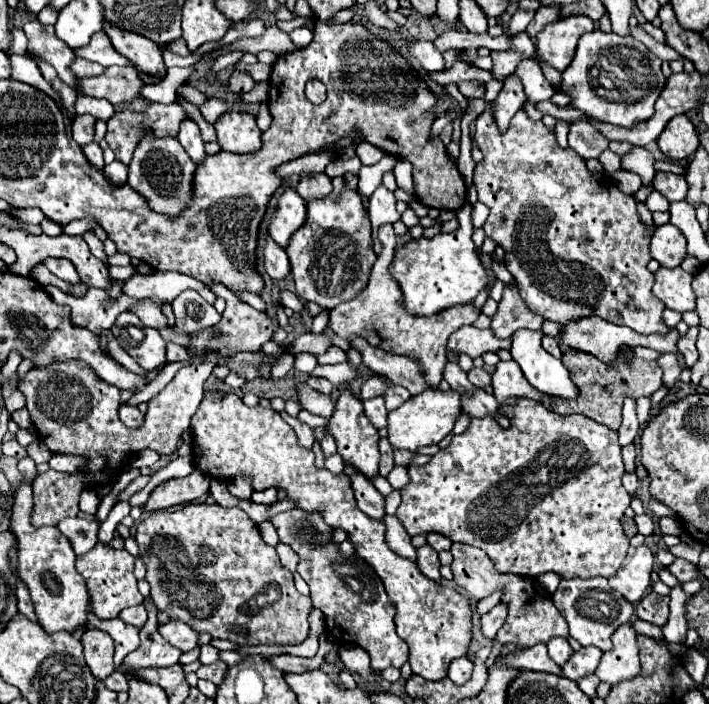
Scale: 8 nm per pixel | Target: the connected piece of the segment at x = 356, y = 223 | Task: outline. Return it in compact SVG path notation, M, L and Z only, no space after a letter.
M343 177L331 179L333 191L323 199L307 199L307 219L287 245L291 273L295 277L297 295L325 309L355 299L367 287L367 275L375 263L373 231L357 191L345 187Z

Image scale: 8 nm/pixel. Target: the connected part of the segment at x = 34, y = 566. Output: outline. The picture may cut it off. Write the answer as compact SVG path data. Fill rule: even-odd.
M23 457L17 463L23 481L15 493L15 505L11 513L11 531L17 535L17 575L27 585L31 593L31 601L35 605L39 625L47 633L55 631L75 631L77 627L87 623L87 603L89 593L83 583L83 577L75 571L75 553L71 549L69 539L57 527L33 527L31 511L33 511L33 491L31 479L35 479L37 469L31 457Z

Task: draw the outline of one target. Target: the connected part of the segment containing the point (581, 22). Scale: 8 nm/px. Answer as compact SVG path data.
M585 15L563 17L551 25L547 25L541 33L537 33L537 59L547 65L563 71L569 67L575 55L575 47L583 33L595 31L595 21Z

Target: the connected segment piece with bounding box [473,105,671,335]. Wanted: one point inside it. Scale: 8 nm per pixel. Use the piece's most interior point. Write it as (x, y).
(592, 259)

